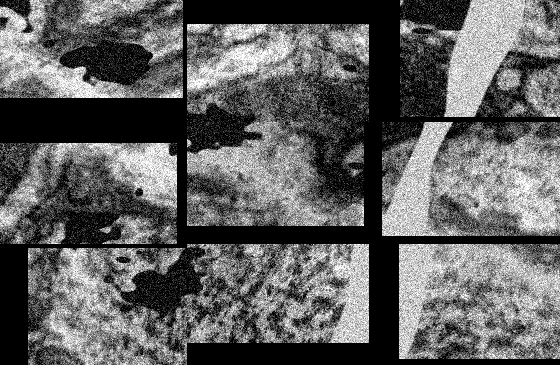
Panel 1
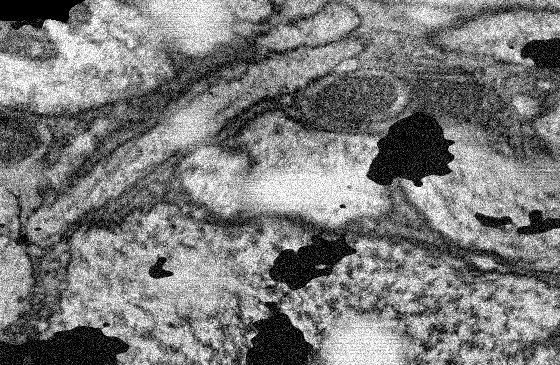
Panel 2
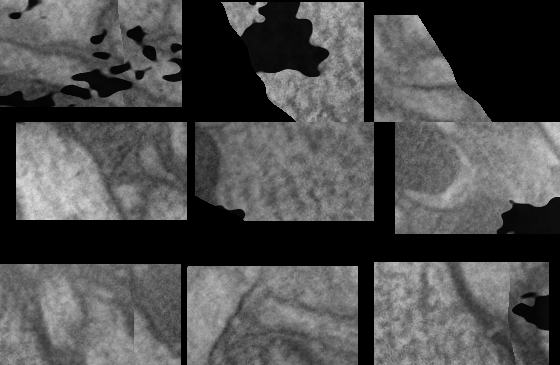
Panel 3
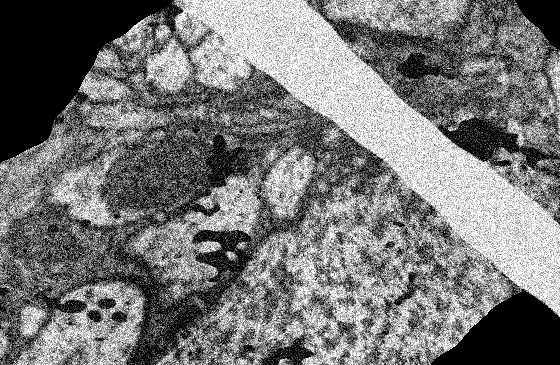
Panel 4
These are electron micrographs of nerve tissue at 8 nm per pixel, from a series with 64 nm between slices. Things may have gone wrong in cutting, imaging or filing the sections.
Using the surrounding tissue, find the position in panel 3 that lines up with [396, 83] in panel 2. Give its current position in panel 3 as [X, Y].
[459, 174]

